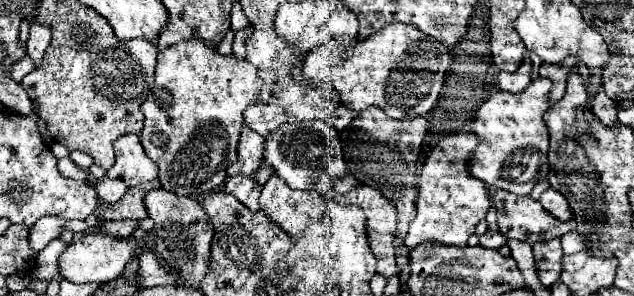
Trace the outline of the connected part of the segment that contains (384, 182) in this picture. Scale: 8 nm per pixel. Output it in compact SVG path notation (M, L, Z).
M368 108L364 112L358 112L356 118L340 132L342 148L344 148L344 160L348 166L348 172L362 184L374 186L384 198L390 198L390 202L398 210L396 220L396 260L400 266L408 264L410 250L404 246L404 238L408 234L408 226L412 218L416 216L416 162L420 156L420 146L424 142L424 136L428 132L428 120L424 116L408 116L402 120L392 120L378 108Z

